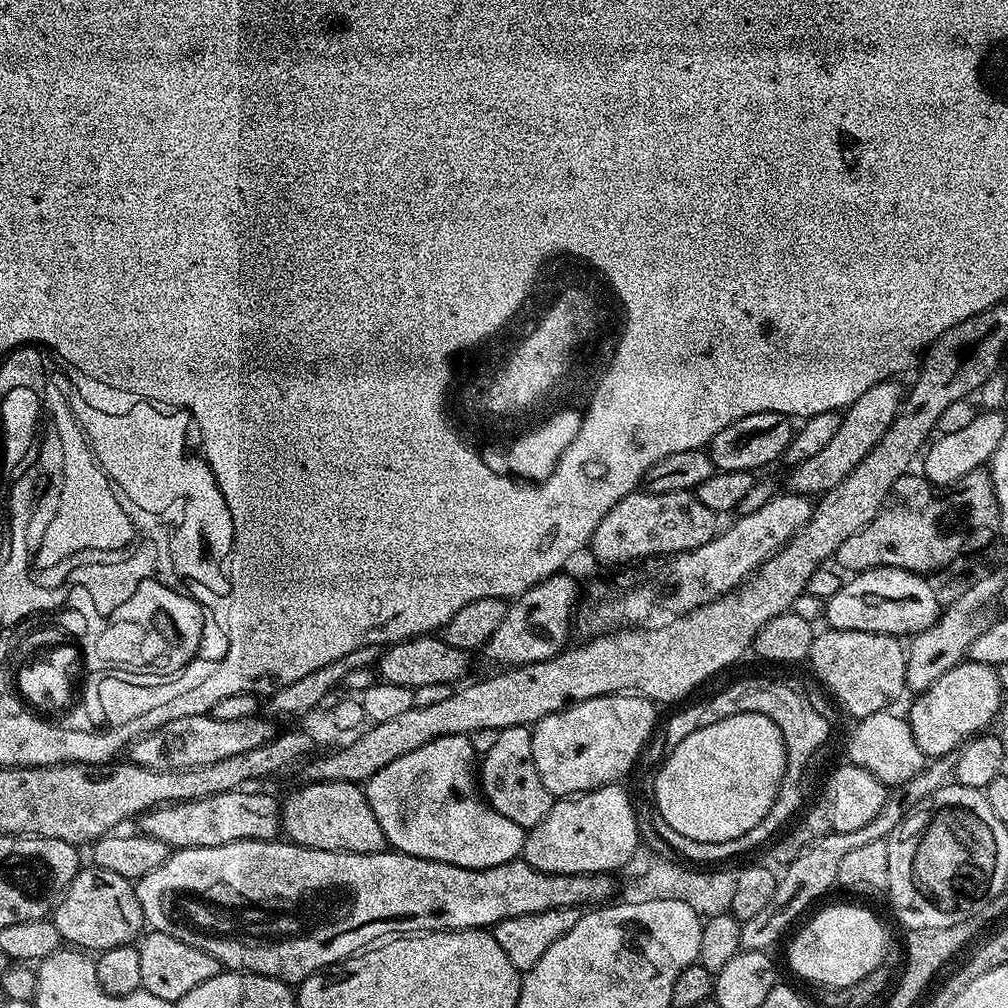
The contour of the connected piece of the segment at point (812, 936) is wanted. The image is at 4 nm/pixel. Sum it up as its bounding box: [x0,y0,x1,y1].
[788,904,889,989]

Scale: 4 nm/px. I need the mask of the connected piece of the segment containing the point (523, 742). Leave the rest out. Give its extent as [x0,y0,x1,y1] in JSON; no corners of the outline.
[478,726,554,829]

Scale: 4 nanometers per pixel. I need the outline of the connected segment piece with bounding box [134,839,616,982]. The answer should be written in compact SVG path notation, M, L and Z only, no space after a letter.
M239 840L230 842L226 846L202 846L201 848L181 848L173 851L168 860L158 870L150 870L150 874L135 881L136 897L142 906L144 923L153 932L170 934L170 938L178 938L178 942L186 942L190 946L198 946L198 950L206 950L225 969L239 970L241 972L256 972L259 976L275 976L285 982L299 982L307 976L332 965L346 960L357 952L383 941L385 938L395 937L397 934L423 934L425 932L447 932L461 928L491 929L498 922L506 918L518 918L522 914L538 914L542 910L555 908L580 908L581 906L600 906L613 899L612 891L616 884L611 875L603 872L590 874L550 874L530 866L522 858L502 862L502 866L489 868L463 868L437 860L427 860L411 856L405 852L385 850L374 854L350 854L349 852L331 852L330 850L314 850L304 848L300 844L274 840Z

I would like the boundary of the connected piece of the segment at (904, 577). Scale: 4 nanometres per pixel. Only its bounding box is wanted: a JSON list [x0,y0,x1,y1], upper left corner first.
[824,567,942,638]

